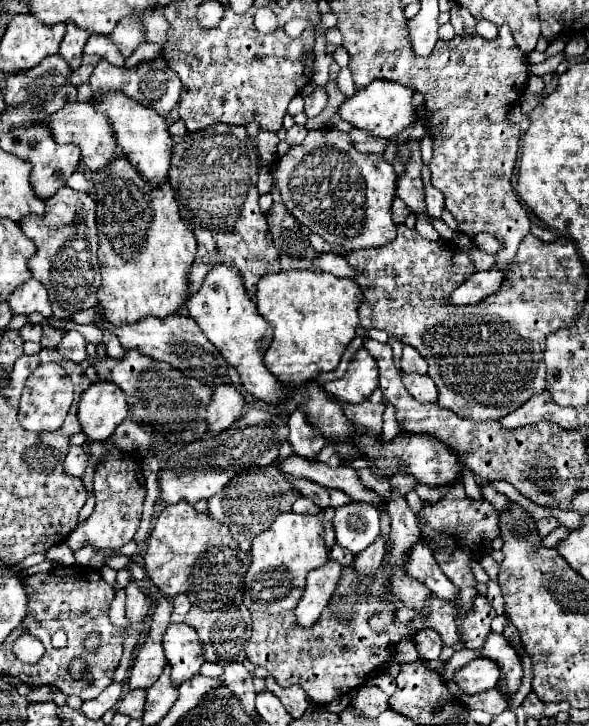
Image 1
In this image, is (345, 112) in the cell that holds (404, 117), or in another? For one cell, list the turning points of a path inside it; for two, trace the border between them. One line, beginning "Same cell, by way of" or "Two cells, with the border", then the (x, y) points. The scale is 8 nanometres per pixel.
Same cell, by way of (403, 116), (382, 102), (368, 102)

